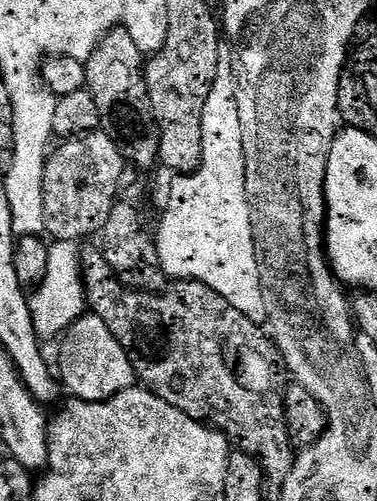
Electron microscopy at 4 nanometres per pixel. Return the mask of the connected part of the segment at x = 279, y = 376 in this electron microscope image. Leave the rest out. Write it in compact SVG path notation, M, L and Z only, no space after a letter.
M99 250L86 251L81 267L88 311L103 318L107 330L111 330L119 346L127 350L136 379L163 402L175 406L175 410L183 410L183 414L223 433L236 451L255 458L270 485L284 484L293 469L295 445L289 437L285 417L285 360L268 331L251 322L243 310L235 310L223 294L215 294L211 286L198 280L179 280L170 283L160 294L150 294L126 288Z

